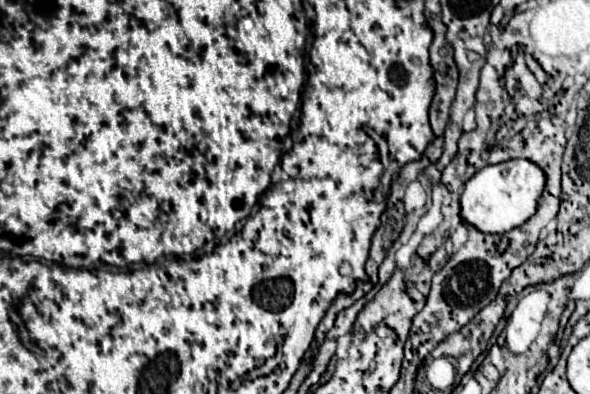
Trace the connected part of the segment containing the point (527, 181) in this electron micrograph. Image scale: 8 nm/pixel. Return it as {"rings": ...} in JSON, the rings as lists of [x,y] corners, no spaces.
{"rings":[[[510,159],[496,165],[486,165],[464,183],[464,191],[460,195],[462,221],[482,233],[508,233],[510,229],[524,225],[536,213],[544,185],[546,175],[528,159]]]}

